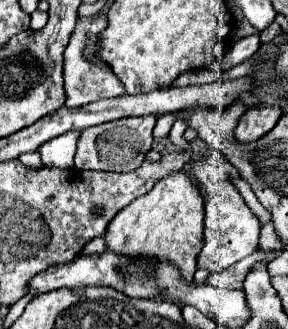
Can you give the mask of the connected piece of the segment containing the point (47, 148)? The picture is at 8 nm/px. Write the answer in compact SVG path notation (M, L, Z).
M67 132L63 136L57 136L49 142L45 142L43 146L39 146L37 152L43 156L43 164L63 168L63 170L73 168L75 166L73 156L75 156L77 136L79 136L79 132Z

